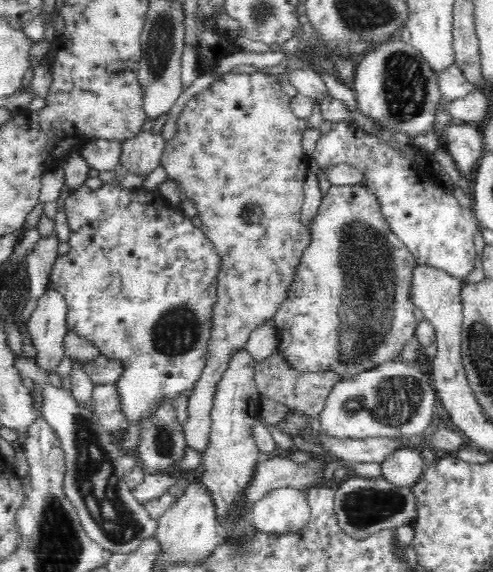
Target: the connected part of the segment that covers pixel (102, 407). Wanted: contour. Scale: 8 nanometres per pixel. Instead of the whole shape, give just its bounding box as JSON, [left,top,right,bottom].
[93,385,124,435]

